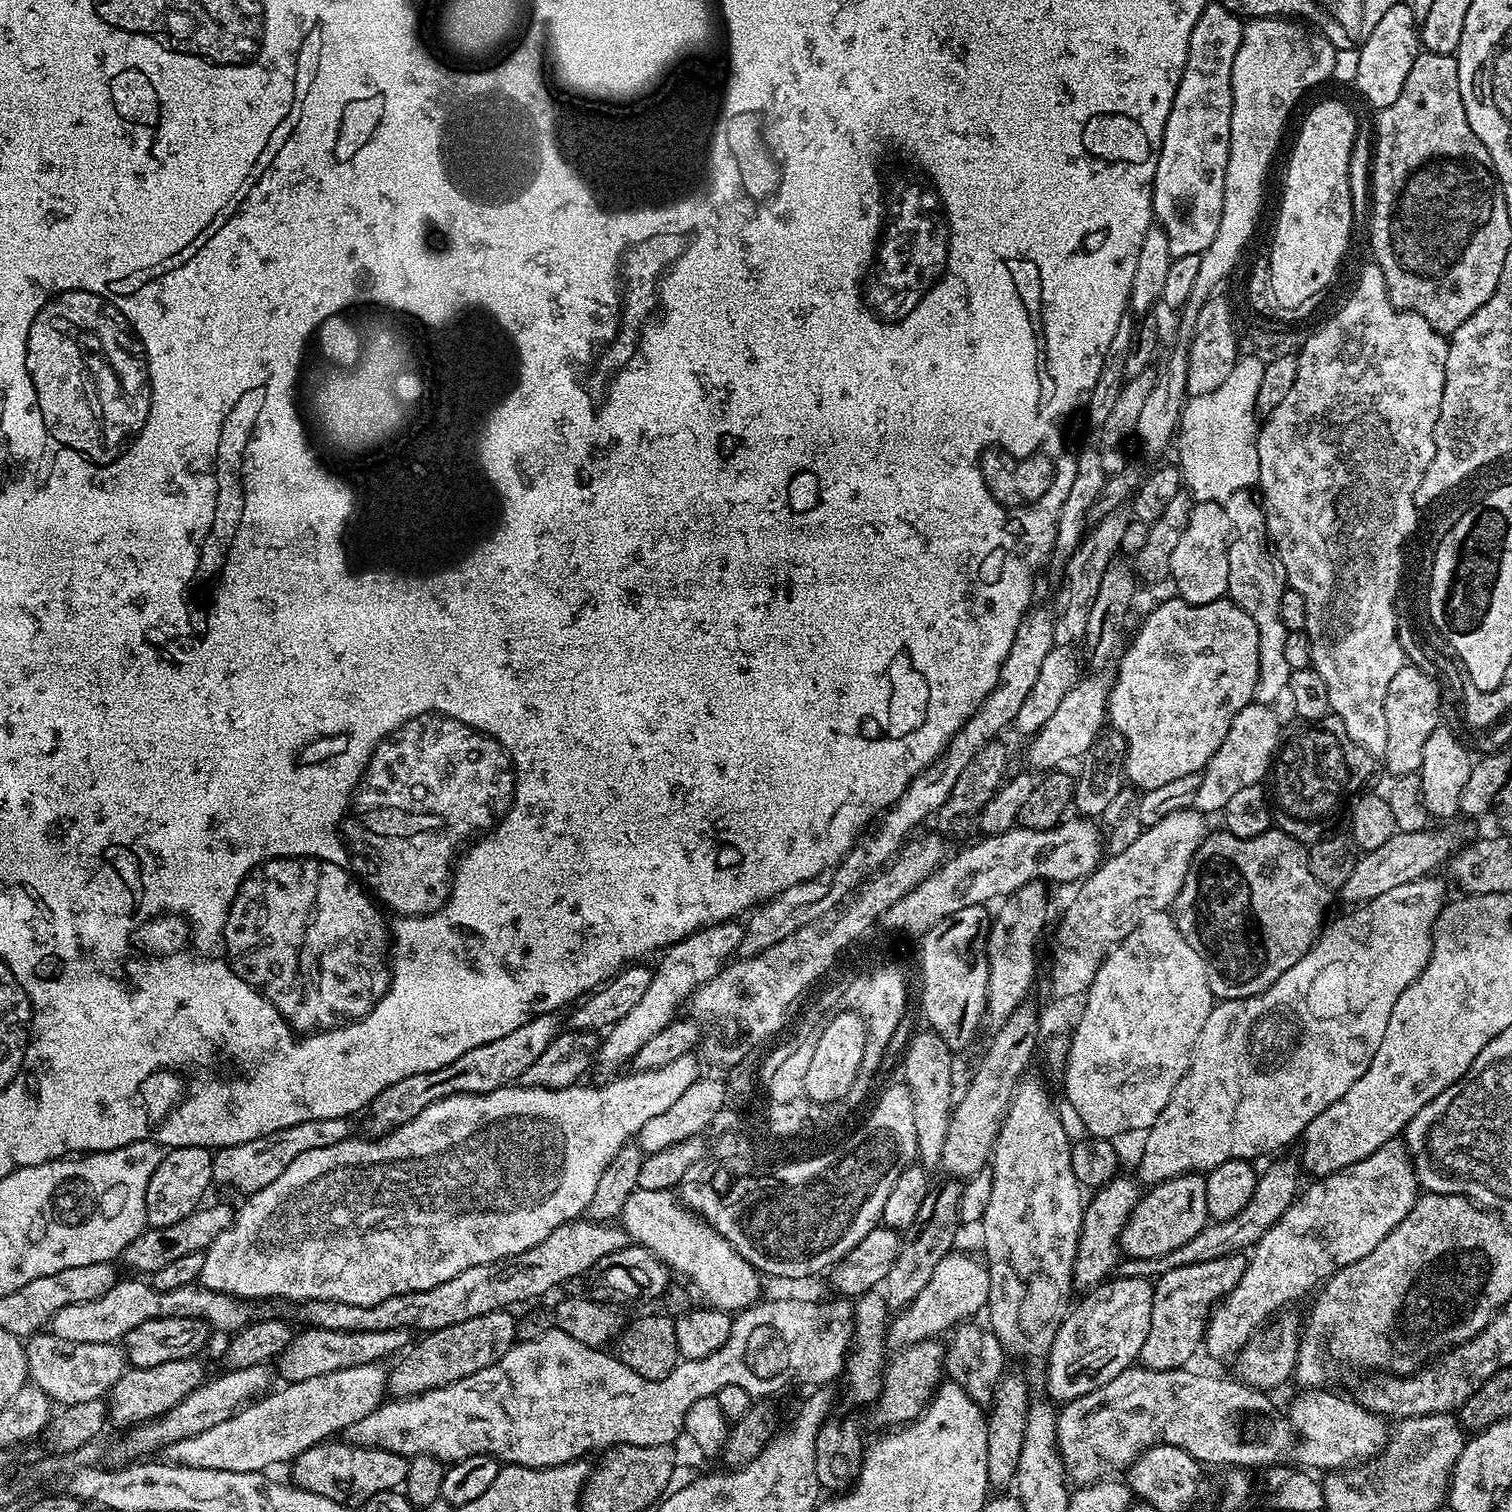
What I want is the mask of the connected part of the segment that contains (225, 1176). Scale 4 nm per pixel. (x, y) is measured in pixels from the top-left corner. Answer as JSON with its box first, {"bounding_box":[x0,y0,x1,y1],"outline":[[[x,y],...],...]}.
{"bounding_box":[212,1117,353,1194],"outline":[[[349,1117],[314,1118],[310,1122],[298,1122],[294,1126],[286,1126],[282,1130],[274,1130],[274,1134],[266,1134],[262,1138],[254,1138],[250,1142],[242,1142],[238,1146],[226,1146],[219,1149],[212,1157],[212,1178],[217,1185],[225,1184],[228,1188],[237,1188],[243,1194],[251,1194],[262,1190],[262,1186],[270,1186],[294,1158],[306,1154],[306,1150],[322,1150],[326,1146],[334,1146],[338,1142],[349,1139],[353,1135],[353,1121]]]}

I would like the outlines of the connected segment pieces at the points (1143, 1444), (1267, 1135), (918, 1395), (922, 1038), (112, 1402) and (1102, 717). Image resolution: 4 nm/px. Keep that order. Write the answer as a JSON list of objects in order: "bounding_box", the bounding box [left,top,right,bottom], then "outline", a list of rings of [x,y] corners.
[{"bounding_box":[1056,1366,1294,1486],"outline":[[[1133,1366],[1122,1370],[1118,1378],[1110,1378],[1106,1386],[1098,1386],[1098,1390],[1090,1394],[1067,1401],[1056,1418],[1056,1451],[1064,1466],[1065,1477],[1076,1486],[1093,1484],[1109,1474],[1116,1474],[1119,1468],[1120,1471],[1127,1469],[1150,1447],[1150,1442],[1178,1446],[1178,1450],[1186,1450],[1186,1454],[1204,1466],[1232,1464],[1228,1466],[1242,1470],[1268,1464],[1275,1456],[1293,1447],[1294,1433],[1287,1419],[1276,1420],[1267,1391],[1251,1388],[1234,1378],[1223,1380],[1220,1376],[1188,1371],[1187,1367],[1150,1370]]]},{"bounding_box":[1139,874,1446,1185],"outline":[[[1429,874],[1423,876],[1421,880],[1411,880],[1402,886],[1393,886],[1391,890],[1386,890],[1386,894],[1378,894],[1378,898],[1365,900],[1363,904],[1353,907],[1349,916],[1340,916],[1333,924],[1331,921],[1323,929],[1322,935],[1311,950],[1298,962],[1294,962],[1294,966],[1290,966],[1290,970],[1286,970],[1282,978],[1275,980],[1260,995],[1237,1000],[1221,1000],[1213,1007],[1210,1018],[1206,1018],[1206,1026],[1196,1043],[1192,1065],[1186,1070],[1178,1086],[1174,1086],[1170,1102],[1162,1110],[1162,1114],[1158,1114],[1151,1131],[1143,1137],[1144,1153],[1140,1156],[1139,1179],[1145,1185],[1159,1184],[1162,1180],[1183,1176],[1186,1172],[1206,1174],[1214,1170],[1214,1166],[1222,1166],[1222,1162],[1227,1160],[1252,1162],[1255,1161],[1255,1156],[1264,1156],[1267,1152],[1279,1153],[1284,1150],[1279,1148],[1286,1147],[1295,1136],[1297,1139],[1304,1133],[1306,1126],[1310,1126],[1310,1122],[1314,1122],[1314,1118],[1318,1118],[1318,1114],[1326,1110],[1326,1106],[1338,1102],[1338,1098],[1342,1098],[1342,1094],[1346,1094],[1346,1090],[1350,1090],[1350,1086],[1354,1086],[1354,1082],[1358,1082],[1358,1078],[1366,1074],[1370,1062],[1374,1062],[1374,1054],[1378,1054],[1378,1046],[1382,1046],[1382,1037],[1386,1035],[1386,1022],[1390,1022],[1390,1010],[1394,1010],[1394,1002],[1398,1002],[1402,990],[1409,988],[1422,975],[1432,956],[1436,920],[1446,903],[1444,884],[1434,877],[1435,875]]]},{"bounding_box":[871,1339,946,1426],"outline":[[[939,1339],[923,1340],[921,1344],[910,1344],[899,1349],[896,1357],[887,1361],[883,1380],[881,1382],[881,1396],[875,1401],[871,1409],[872,1420],[876,1424],[892,1424],[888,1426],[903,1426],[917,1420],[928,1407],[936,1389],[942,1383],[945,1375],[944,1358],[946,1348]]]},{"bounding_box":[904,1030,954,1173],"outline":[[[923,1030],[910,1042],[904,1058],[904,1082],[911,1094],[914,1106],[914,1126],[916,1136],[917,1161],[927,1173],[939,1169],[942,1149],[946,1144],[946,1131],[949,1130],[949,1118],[954,1104],[952,1096],[952,1056],[946,1041],[931,1030]]]},{"bounding_box":[107,1358,205,1430],"outline":[[[200,1358],[168,1361],[145,1369],[129,1367],[122,1374],[122,1378],[114,1382],[107,1394],[107,1423],[120,1428],[119,1430],[126,1430],[131,1426],[157,1419],[172,1410],[178,1402],[182,1402],[186,1394],[193,1392],[205,1380],[204,1364]]]},{"bounding_box":[1028,675,1110,770],"outline":[[[1085,675],[1062,698],[1058,711],[1054,718],[1042,726],[1042,730],[1031,739],[1028,748],[1028,760],[1033,769],[1045,770],[1044,768],[1056,768],[1063,760],[1072,760],[1083,757],[1084,753],[1096,737],[1100,735],[1106,724],[1108,714],[1108,693],[1110,691],[1109,681],[1103,680],[1100,676]]]}]

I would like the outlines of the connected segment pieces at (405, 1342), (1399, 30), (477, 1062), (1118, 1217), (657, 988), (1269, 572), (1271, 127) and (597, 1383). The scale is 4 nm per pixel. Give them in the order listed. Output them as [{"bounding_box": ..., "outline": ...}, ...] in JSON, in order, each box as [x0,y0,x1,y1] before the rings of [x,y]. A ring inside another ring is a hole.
[{"bounding_box":[274,1327,409,1382],"outline":[[[305,1327],[293,1335],[291,1342],[280,1353],[274,1366],[280,1371],[281,1381],[302,1382],[303,1379],[315,1378],[322,1374],[330,1374],[334,1370],[342,1370],[350,1366],[375,1364],[383,1361],[383,1356],[395,1357],[409,1347],[409,1329],[370,1330],[369,1332],[343,1332],[342,1330],[326,1330],[325,1328]]]},{"bounding_box":[1356,2,1421,109],"outline":[[[1408,2],[1390,6],[1390,10],[1382,14],[1378,26],[1370,30],[1370,38],[1359,45],[1360,57],[1356,60],[1356,88],[1373,104],[1373,109],[1390,106],[1390,102],[1395,102],[1398,94],[1402,94],[1402,86],[1406,86],[1406,74],[1410,74],[1410,66],[1414,66],[1414,58],[1421,51],[1418,16],[1412,13]]]},{"bounding_box":[366,1012,560,1138],"outline":[[[554,1012],[536,1016],[530,1022],[526,1022],[526,1026],[518,1026],[518,1030],[506,1034],[506,1038],[494,1038],[494,1042],[486,1042],[438,1070],[414,1074],[410,1078],[402,1078],[402,1082],[386,1086],[386,1090],[382,1090],[382,1094],[372,1099],[372,1103],[366,1109],[368,1128],[372,1131],[369,1133],[379,1138],[385,1132],[392,1132],[398,1126],[422,1114],[426,1106],[447,1096],[460,1096],[464,1092],[482,1094],[515,1085],[520,1076],[526,1074],[528,1067],[536,1059],[542,1058],[542,1054],[546,1054],[546,1046],[550,1046],[550,1042],[554,1042],[554,1038],[560,1035],[560,1018]]]},{"bounding_box":[1072,1175,1142,1290],"outline":[[[1117,1175],[1087,1201],[1084,1209],[1084,1221],[1080,1227],[1080,1241],[1076,1251],[1076,1261],[1072,1267],[1072,1287],[1076,1290],[1091,1290],[1103,1284],[1113,1275],[1114,1269],[1121,1263],[1120,1235],[1136,1208],[1142,1195],[1142,1188],[1135,1179]]]},{"bounding_box":[595,922,744,1071],"outline":[[[725,922],[712,924],[698,932],[691,932],[684,940],[677,940],[663,953],[660,965],[655,965],[654,975],[650,982],[650,990],[642,996],[642,1002],[626,1014],[619,1022],[607,1029],[600,1042],[600,1051],[596,1053],[595,1063],[601,1064],[606,1071],[627,1065],[662,1030],[677,1019],[680,1007],[685,1007],[686,1001],[697,988],[701,988],[710,978],[714,978],[739,953],[744,924],[740,922]]]},{"bounding_box":[1223,490,1294,705],"outline":[[[1245,490],[1230,494],[1228,500],[1223,501],[1226,510],[1226,518],[1230,518],[1232,535],[1228,538],[1228,561],[1230,562],[1230,578],[1228,579],[1227,599],[1233,604],[1237,604],[1250,618],[1254,618],[1254,626],[1258,626],[1258,662],[1260,663],[1260,673],[1256,683],[1255,703],[1275,705],[1279,696],[1283,697],[1288,691],[1288,680],[1292,677],[1294,669],[1290,662],[1286,660],[1286,638],[1288,637],[1288,627],[1282,622],[1282,594],[1286,587],[1284,570],[1280,567],[1279,559],[1274,555],[1270,547],[1268,538],[1268,527],[1264,510],[1259,499],[1252,500],[1253,493]]]},{"bounding_box":[1179,16,1338,342],"outline":[[[1262,16],[1244,24],[1242,42],[1232,63],[1230,154],[1226,162],[1222,218],[1214,242],[1200,253],[1198,279],[1179,313],[1180,336],[1184,342],[1191,341],[1196,330],[1198,310],[1202,310],[1204,303],[1219,289],[1216,287],[1235,270],[1248,239],[1256,232],[1260,207],[1264,204],[1264,179],[1268,176],[1272,155],[1280,144],[1280,135],[1292,107],[1307,88],[1322,83],[1335,70],[1336,56],[1338,49],[1307,23],[1292,18]]]},{"bounding_box":[346,1298,853,1468],"outline":[[[836,1298],[833,1304],[826,1303],[812,1304],[810,1302],[772,1301],[770,1299],[758,1302],[754,1306],[741,1311],[733,1319],[730,1338],[726,1338],[726,1344],[722,1346],[722,1350],[697,1360],[681,1359],[676,1368],[670,1370],[670,1374],[666,1374],[666,1378],[661,1380],[642,1378],[642,1374],[634,1374],[634,1370],[630,1370],[630,1366],[626,1366],[621,1362],[619,1356],[611,1351],[583,1345],[577,1338],[572,1338],[562,1330],[551,1327],[546,1334],[542,1334],[542,1338],[538,1338],[538,1342],[517,1342],[513,1344],[512,1349],[504,1357],[498,1362],[494,1362],[494,1366],[486,1366],[486,1370],[478,1370],[478,1374],[470,1374],[450,1386],[442,1386],[429,1392],[423,1392],[421,1396],[392,1398],[387,1402],[380,1403],[370,1414],[366,1414],[366,1418],[358,1418],[358,1422],[354,1422],[347,1428],[346,1440],[349,1444],[357,1444],[363,1448],[390,1450],[394,1454],[409,1458],[413,1456],[436,1456],[445,1462],[455,1462],[465,1460],[471,1456],[492,1456],[505,1465],[521,1464],[527,1468],[553,1468],[555,1464],[568,1464],[572,1460],[587,1457],[589,1455],[587,1452],[592,1452],[595,1448],[607,1450],[615,1448],[618,1444],[629,1444],[630,1446],[672,1444],[676,1442],[676,1439],[681,1439],[684,1431],[684,1419],[690,1406],[693,1406],[694,1402],[697,1402],[700,1398],[715,1396],[718,1390],[722,1390],[726,1386],[742,1386],[742,1390],[746,1390],[749,1396],[753,1398],[768,1398],[771,1397],[771,1392],[782,1391],[791,1380],[796,1380],[799,1376],[805,1376],[806,1379],[813,1380],[813,1385],[816,1386],[831,1385],[833,1383],[831,1380],[834,1378],[836,1380],[844,1370],[846,1353],[838,1347],[838,1329],[844,1324],[853,1324],[853,1305],[844,1298]],[[828,1328],[832,1332],[832,1336],[827,1336],[826,1330]]]}]

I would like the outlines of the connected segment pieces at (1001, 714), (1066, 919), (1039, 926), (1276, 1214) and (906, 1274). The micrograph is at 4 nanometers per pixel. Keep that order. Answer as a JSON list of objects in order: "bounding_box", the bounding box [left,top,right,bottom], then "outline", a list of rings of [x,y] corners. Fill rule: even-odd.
[{"bounding_box":[942,609,1057,792],"outline":[[[1033,609],[1027,613],[1025,620],[1019,624],[1014,642],[1010,646],[1010,654],[1006,654],[1006,662],[1000,671],[1000,683],[988,697],[978,706],[976,713],[969,718],[958,730],[958,738],[953,738],[949,742],[950,754],[946,754],[946,762],[942,764],[944,768],[944,784],[942,792],[946,786],[955,784],[954,778],[962,773],[962,770],[969,765],[970,760],[980,747],[988,741],[997,739],[1004,727],[1015,725],[1016,715],[1022,702],[1026,702],[1026,694],[1034,690],[1034,682],[1038,682],[1038,670],[1042,670],[1042,662],[1046,662],[1046,654],[1057,643],[1055,638],[1056,616],[1048,610]]]},{"bounding_box":[1050,808,1210,999],"outline":[[[1196,808],[1168,814],[1161,822],[1145,827],[1126,850],[1101,861],[1095,871],[1081,881],[1077,887],[1078,892],[1064,912],[1056,934],[1050,970],[1050,990],[1056,994],[1057,999],[1079,997],[1087,993],[1101,962],[1117,944],[1132,933],[1134,917],[1147,911],[1165,911],[1170,908],[1169,905],[1177,898],[1183,884],[1187,883],[1188,871],[1198,846],[1205,836],[1209,835],[1210,827],[1208,828],[1204,820],[1207,820],[1205,813]]]},{"bounding_box":[983,880,1048,1031],"outline":[[[1031,880],[1005,897],[988,936],[989,961],[987,1006],[983,1023],[989,1031],[1001,1029],[1010,1014],[1025,1000],[1036,976],[1036,950],[1048,916],[1047,885]]]},{"bounding_box":[1118,1155,1302,1278],"outline":[[[1281,1155],[1279,1158],[1281,1160],[1276,1160],[1273,1162],[1272,1165],[1269,1166],[1268,1169],[1265,1170],[1265,1172],[1261,1171],[1259,1175],[1256,1177],[1256,1185],[1254,1186],[1254,1194],[1250,1194],[1250,1202],[1246,1202],[1246,1206],[1242,1206],[1242,1210],[1238,1210],[1238,1214],[1234,1214],[1234,1218],[1230,1218],[1229,1220],[1217,1220],[1215,1222],[1210,1222],[1207,1224],[1204,1229],[1202,1229],[1198,1234],[1194,1234],[1194,1238],[1190,1238],[1190,1242],[1185,1242],[1183,1246],[1178,1246],[1178,1250],[1174,1250],[1170,1254],[1166,1254],[1162,1258],[1150,1258],[1149,1260],[1130,1260],[1125,1259],[1123,1263],[1119,1265],[1118,1272],[1119,1275],[1122,1276],[1142,1276],[1145,1278],[1158,1278],[1162,1274],[1166,1274],[1170,1270],[1174,1270],[1178,1266],[1194,1266],[1198,1262],[1214,1262],[1214,1258],[1222,1258],[1223,1256],[1229,1256],[1230,1254],[1234,1254],[1235,1252],[1242,1252],[1247,1253],[1249,1250],[1256,1247],[1256,1244],[1258,1241],[1262,1239],[1262,1237],[1266,1234],[1266,1230],[1270,1230],[1274,1225],[1279,1222],[1279,1220],[1282,1218],[1282,1214],[1286,1214],[1286,1210],[1290,1207],[1292,1207],[1293,1202],[1296,1200],[1296,1197],[1298,1193],[1301,1191],[1302,1183],[1300,1184],[1300,1176],[1302,1177],[1302,1165],[1297,1159],[1295,1155],[1292,1156],[1284,1156]]]},{"bounding_box":[882,1179,964,1310],"outline":[[[945,1179],[940,1189],[933,1191],[922,1202],[922,1210],[918,1214],[916,1223],[911,1229],[912,1237],[905,1239],[900,1245],[900,1253],[890,1266],[890,1274],[886,1274],[882,1285],[882,1292],[887,1297],[887,1305],[892,1310],[903,1310],[909,1302],[926,1287],[926,1282],[934,1275],[934,1266],[942,1262],[949,1252],[953,1251],[956,1240],[956,1231],[962,1228],[959,1216],[959,1200],[962,1198],[964,1185],[959,1179]]]}]

